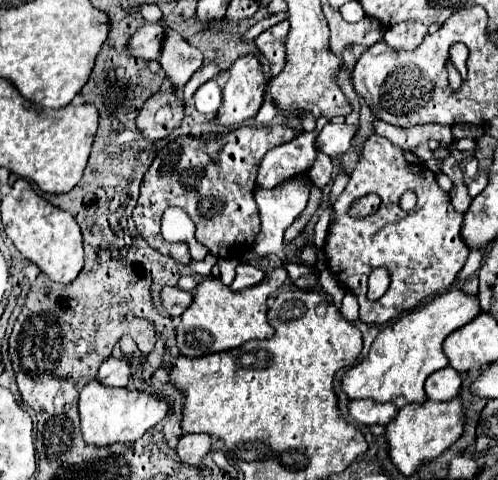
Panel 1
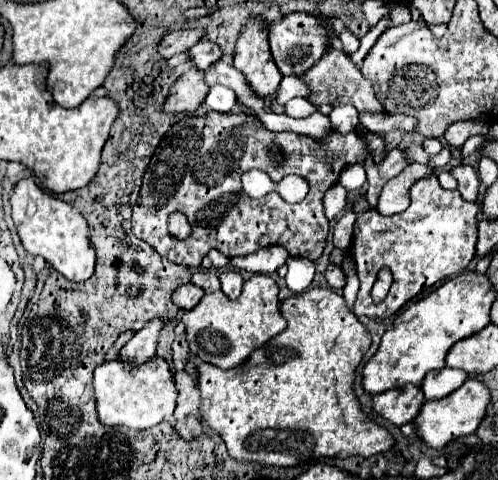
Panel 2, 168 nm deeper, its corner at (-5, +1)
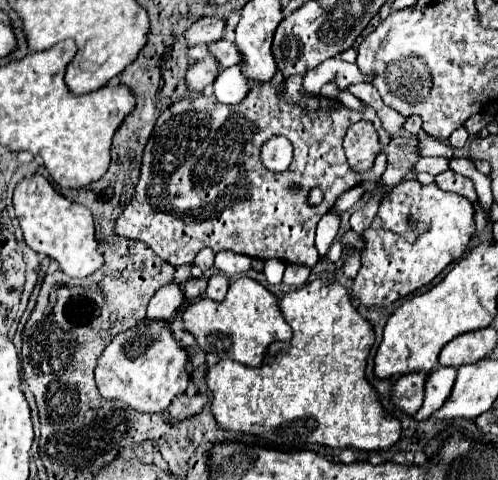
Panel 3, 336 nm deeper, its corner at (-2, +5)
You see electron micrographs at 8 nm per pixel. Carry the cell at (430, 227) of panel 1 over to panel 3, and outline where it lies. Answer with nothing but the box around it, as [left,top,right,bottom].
[351,180,475,306]

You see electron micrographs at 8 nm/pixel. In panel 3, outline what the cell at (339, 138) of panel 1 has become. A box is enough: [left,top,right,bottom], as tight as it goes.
[260,136,293,172]

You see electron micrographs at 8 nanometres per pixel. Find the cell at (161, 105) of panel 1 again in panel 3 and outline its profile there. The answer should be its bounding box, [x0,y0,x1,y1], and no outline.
[185,56,219,94]

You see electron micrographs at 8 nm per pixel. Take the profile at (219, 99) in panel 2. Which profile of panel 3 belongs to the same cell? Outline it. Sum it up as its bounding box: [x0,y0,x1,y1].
[213,66,247,104]

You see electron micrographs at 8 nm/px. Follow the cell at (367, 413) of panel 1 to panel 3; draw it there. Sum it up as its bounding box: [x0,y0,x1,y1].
[391,374,427,416]

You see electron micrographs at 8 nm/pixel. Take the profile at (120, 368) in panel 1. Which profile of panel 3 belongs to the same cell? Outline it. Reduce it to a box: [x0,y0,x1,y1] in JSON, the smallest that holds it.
[145,284,183,322]

